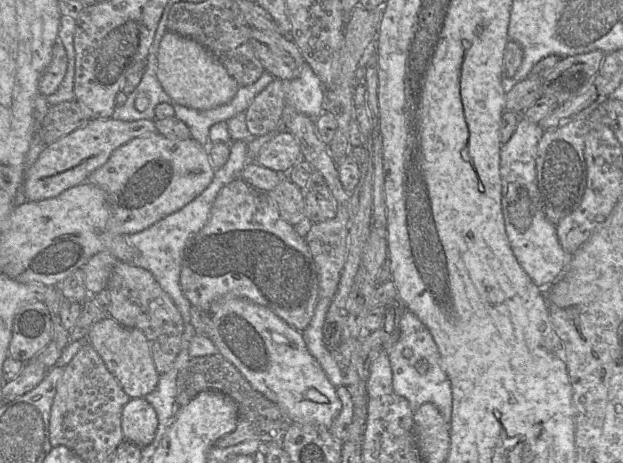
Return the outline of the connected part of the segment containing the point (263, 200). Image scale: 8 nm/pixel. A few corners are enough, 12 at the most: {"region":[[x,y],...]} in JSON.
{"region":[[241,177],[185,249],[180,286],[302,333],[319,299],[303,237]]}

